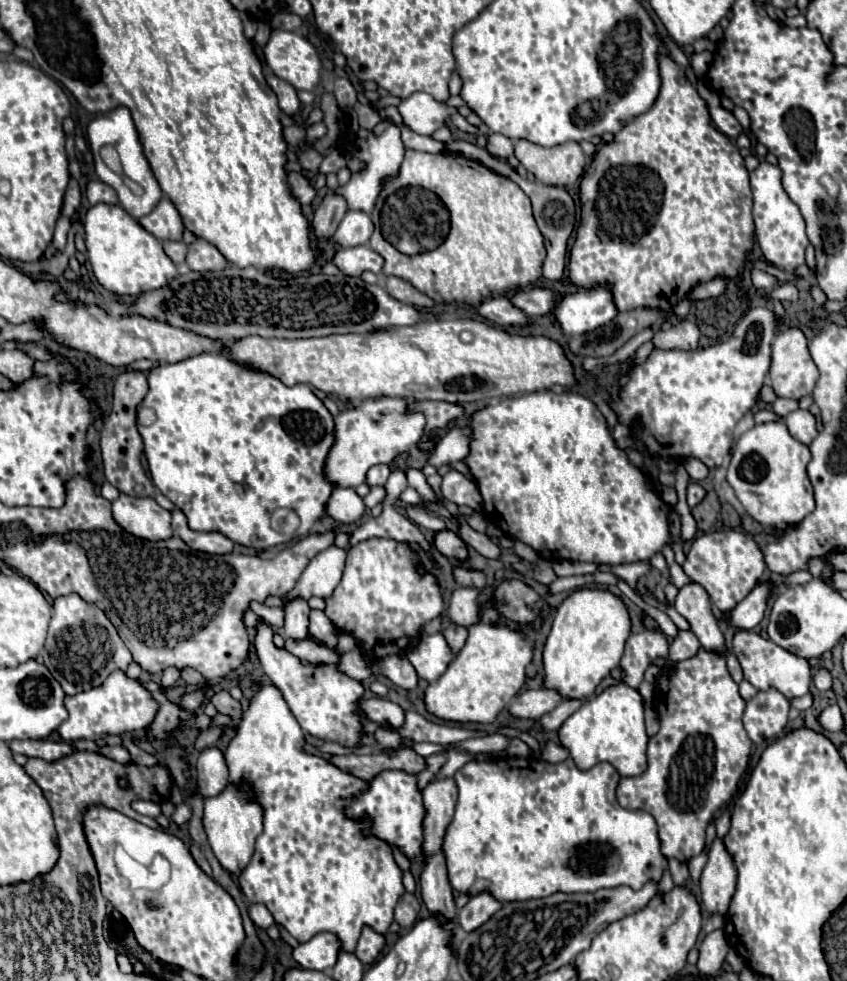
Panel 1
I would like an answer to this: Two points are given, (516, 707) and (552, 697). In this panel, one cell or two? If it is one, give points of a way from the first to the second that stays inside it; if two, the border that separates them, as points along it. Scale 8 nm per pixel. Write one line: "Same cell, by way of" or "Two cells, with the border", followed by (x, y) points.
Same cell, by way of (535, 700)

